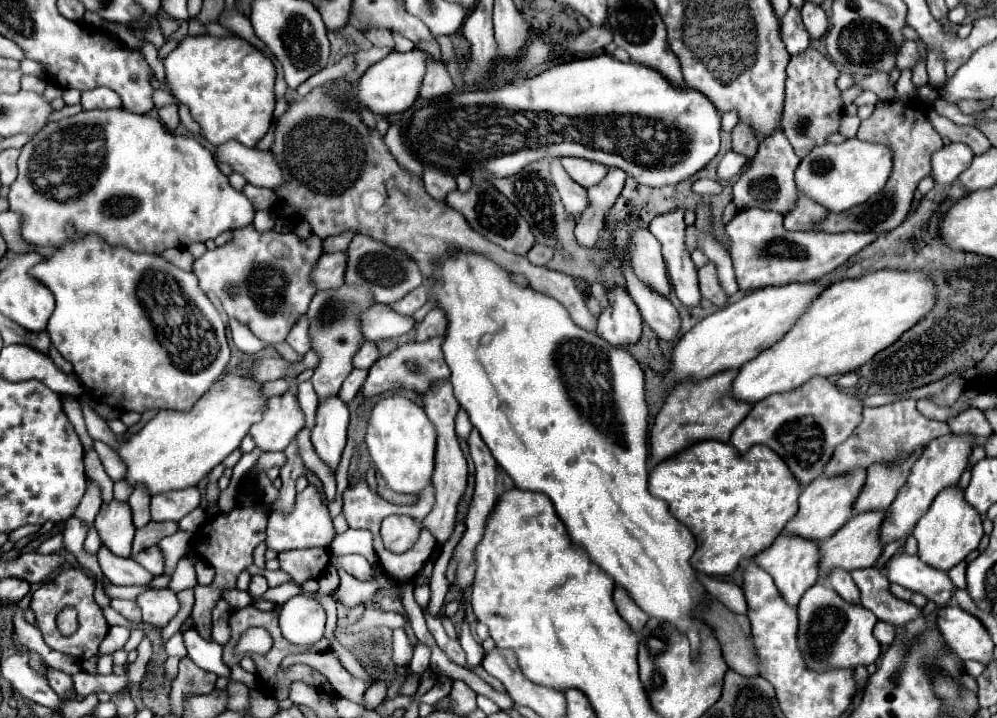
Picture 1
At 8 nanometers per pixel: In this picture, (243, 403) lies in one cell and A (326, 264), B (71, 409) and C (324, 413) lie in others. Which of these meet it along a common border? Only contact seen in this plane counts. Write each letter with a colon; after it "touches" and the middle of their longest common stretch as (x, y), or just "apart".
A: apart
B: touches (84, 420)
C: apart

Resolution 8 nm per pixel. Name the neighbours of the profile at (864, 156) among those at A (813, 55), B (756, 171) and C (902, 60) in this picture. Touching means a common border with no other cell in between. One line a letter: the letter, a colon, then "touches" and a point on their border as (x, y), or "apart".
A: touches (811, 149)
B: touches (794, 177)
C: apart

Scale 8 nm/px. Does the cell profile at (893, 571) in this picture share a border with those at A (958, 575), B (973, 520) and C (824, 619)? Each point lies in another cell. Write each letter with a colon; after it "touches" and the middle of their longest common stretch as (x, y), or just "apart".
A: touches (951, 581)
B: touches (930, 565)
C: apart

